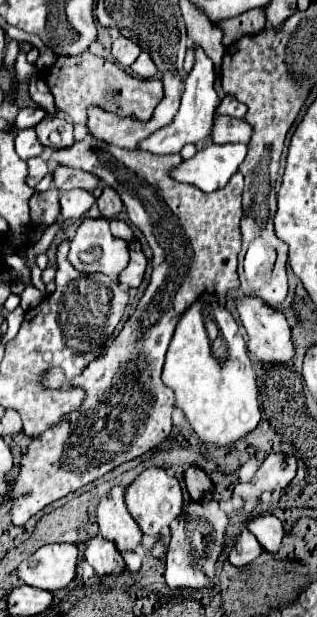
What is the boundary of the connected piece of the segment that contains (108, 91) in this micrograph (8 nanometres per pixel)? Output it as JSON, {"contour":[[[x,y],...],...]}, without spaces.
{"contour":[[[91,52],[79,56],[59,56],[59,60],[51,68],[43,70],[41,76],[53,92],[55,106],[77,124],[85,124],[89,104],[97,104],[107,112],[117,112],[119,116],[133,114],[139,120],[149,120],[163,98],[163,82],[159,78],[135,78],[115,62],[93,56]]]}

